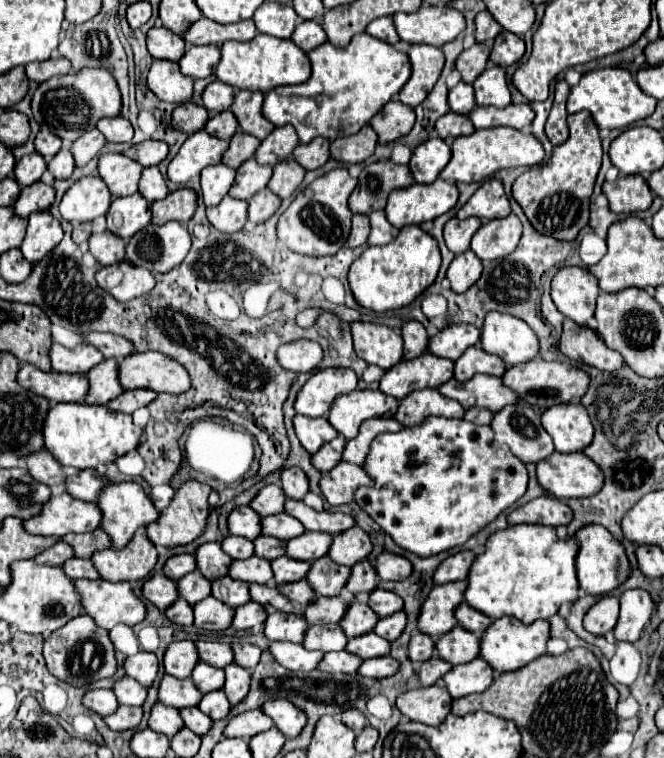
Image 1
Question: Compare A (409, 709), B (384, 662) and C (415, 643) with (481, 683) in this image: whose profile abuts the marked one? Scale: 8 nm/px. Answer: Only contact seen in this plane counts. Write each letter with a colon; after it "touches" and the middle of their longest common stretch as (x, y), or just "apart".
A: touches (446, 689)
B: apart
C: apart

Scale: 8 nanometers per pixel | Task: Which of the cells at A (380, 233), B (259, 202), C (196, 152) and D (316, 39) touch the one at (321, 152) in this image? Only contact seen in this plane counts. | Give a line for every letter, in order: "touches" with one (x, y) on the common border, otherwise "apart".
A: apart
B: apart
C: apart
D: apart

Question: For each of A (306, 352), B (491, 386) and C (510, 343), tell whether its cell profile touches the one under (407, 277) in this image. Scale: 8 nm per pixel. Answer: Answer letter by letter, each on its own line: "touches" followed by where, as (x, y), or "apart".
A: apart
B: apart
C: apart

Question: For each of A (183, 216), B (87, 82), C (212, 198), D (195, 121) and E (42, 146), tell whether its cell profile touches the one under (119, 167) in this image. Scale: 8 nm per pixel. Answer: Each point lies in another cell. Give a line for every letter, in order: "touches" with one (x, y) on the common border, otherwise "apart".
A: apart
B: apart
C: apart
D: apart
E: apart

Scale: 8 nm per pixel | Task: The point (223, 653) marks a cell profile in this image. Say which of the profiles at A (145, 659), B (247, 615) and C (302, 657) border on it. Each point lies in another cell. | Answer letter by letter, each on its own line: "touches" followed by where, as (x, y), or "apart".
A: apart
B: apart
C: apart

